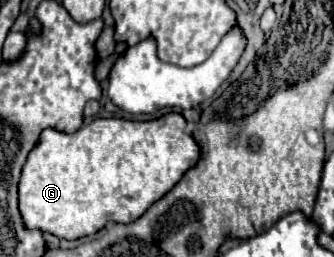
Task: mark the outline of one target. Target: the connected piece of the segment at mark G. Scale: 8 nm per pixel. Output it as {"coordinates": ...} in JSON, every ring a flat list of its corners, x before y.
{"coordinates":[[168,112,148,122,96,118,74,134,46,128,22,168,18,190,24,224,26,228,38,228,58,238,76,240,96,234,108,222,134,222,148,206,152,206,152,202,158,202,172,186,176,186,184,176,184,170,196,164,196,158,200,158,200,146,196,146,192,134,186,132,186,120,178,112]]}

